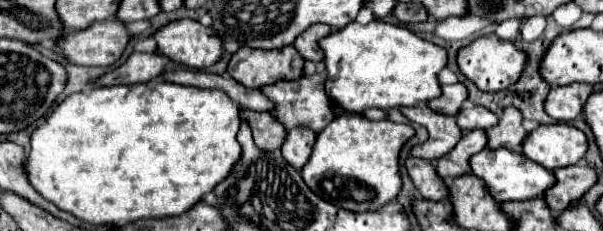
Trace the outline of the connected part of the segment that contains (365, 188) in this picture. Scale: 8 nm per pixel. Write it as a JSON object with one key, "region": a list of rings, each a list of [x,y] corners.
{"region":[[[355,113],[335,117],[315,139],[313,153],[301,175],[307,187],[325,201],[349,211],[375,211],[395,199],[401,189],[397,157],[401,145],[413,137],[411,125],[369,121]]]}

